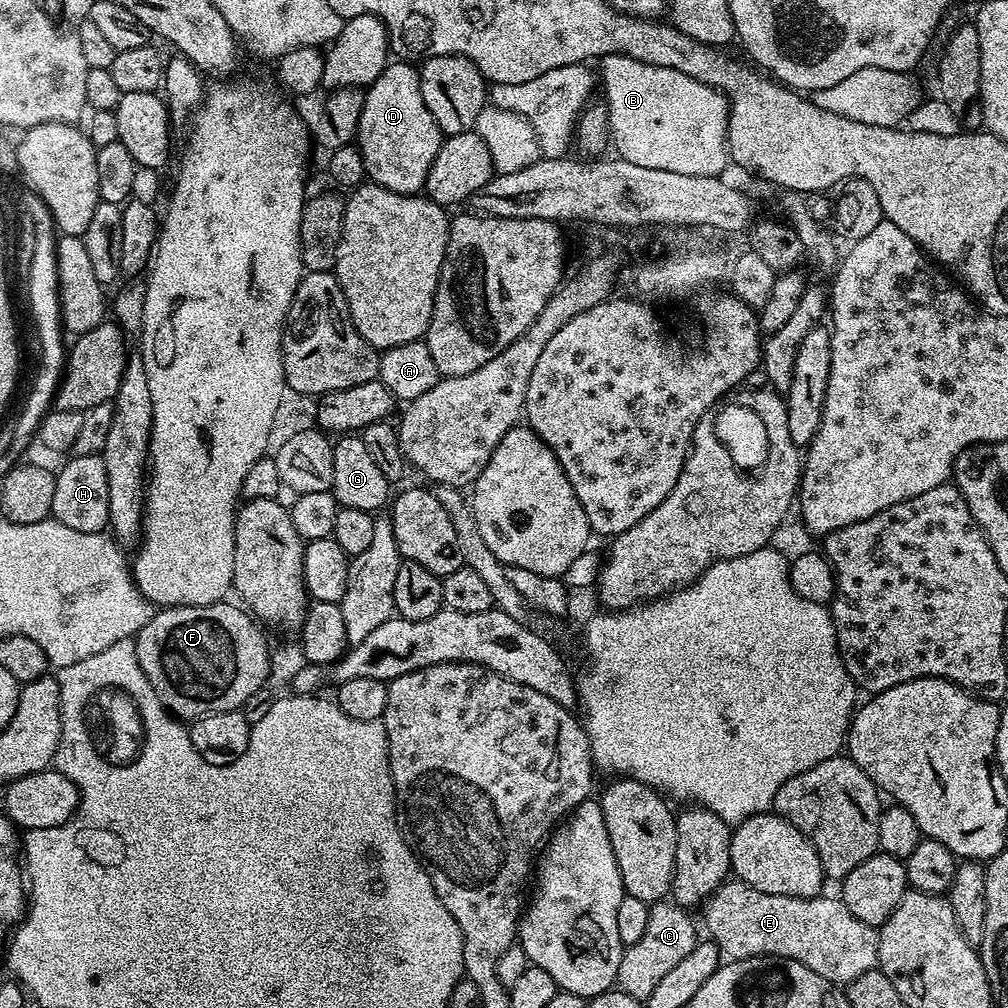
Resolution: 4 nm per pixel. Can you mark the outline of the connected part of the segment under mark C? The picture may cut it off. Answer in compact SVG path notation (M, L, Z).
M656 902L649 907L645 933L638 942L627 945L621 954L615 982L619 991L641 1002L654 994L654 986L658 986L667 972L674 970L674 966L678 966L678 962L682 962L698 942L696 924L688 916L691 915L675 902Z

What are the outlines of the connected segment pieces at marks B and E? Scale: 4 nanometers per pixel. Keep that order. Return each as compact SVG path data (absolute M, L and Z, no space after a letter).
M606 56L603 57L604 80L602 76L602 88L604 84L604 96L608 109L608 130L610 133L610 144L615 155L626 162L635 162L637 166L650 166L650 170L674 170L674 174L690 174L691 176L718 176L723 177L724 171L730 168L730 157L728 154L728 110L730 101L725 93L719 92L709 84L690 78L673 68L662 66L650 66L638 62L629 56Z
M732 878L721 884L719 890L708 897L706 903L703 905L702 911L704 911L704 924L708 927L709 933L707 932L707 935L713 944L720 947L721 953L723 953L728 960L749 960L755 956L783 956L785 960L797 960L806 966L810 966L810 970L814 970L814 974L822 974L822 978L826 978L831 984L837 986L847 986L851 984L852 981L858 979L863 972L873 971L880 963L880 959L878 958L878 942L880 938L877 929L873 927L873 925L858 922L858 918L854 918L854 914L850 914L850 910L846 910L843 900L839 898L833 898L833 900L831 900L827 894L811 896L809 900L806 898L790 898L782 894L762 894L762 890L754 890L749 884L744 884L742 881Z

